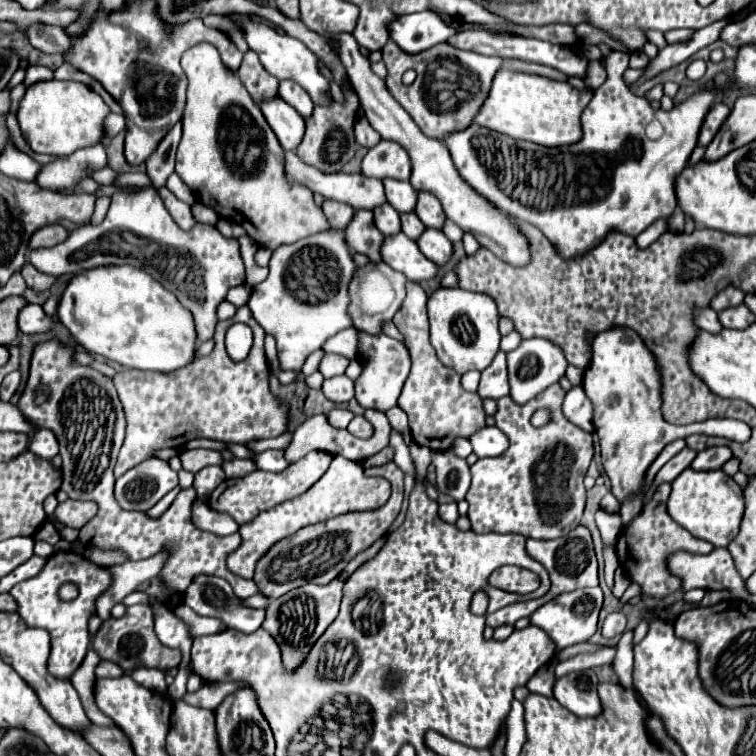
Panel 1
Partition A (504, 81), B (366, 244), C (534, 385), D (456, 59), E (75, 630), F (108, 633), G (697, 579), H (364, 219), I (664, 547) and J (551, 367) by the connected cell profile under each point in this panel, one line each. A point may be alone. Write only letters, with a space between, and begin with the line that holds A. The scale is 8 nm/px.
A
B H
C J
D
E
F
G
I

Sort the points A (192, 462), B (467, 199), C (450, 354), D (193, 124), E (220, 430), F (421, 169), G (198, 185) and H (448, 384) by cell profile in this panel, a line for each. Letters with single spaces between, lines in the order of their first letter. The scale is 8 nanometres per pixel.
A
B F
C
D G
E
H

